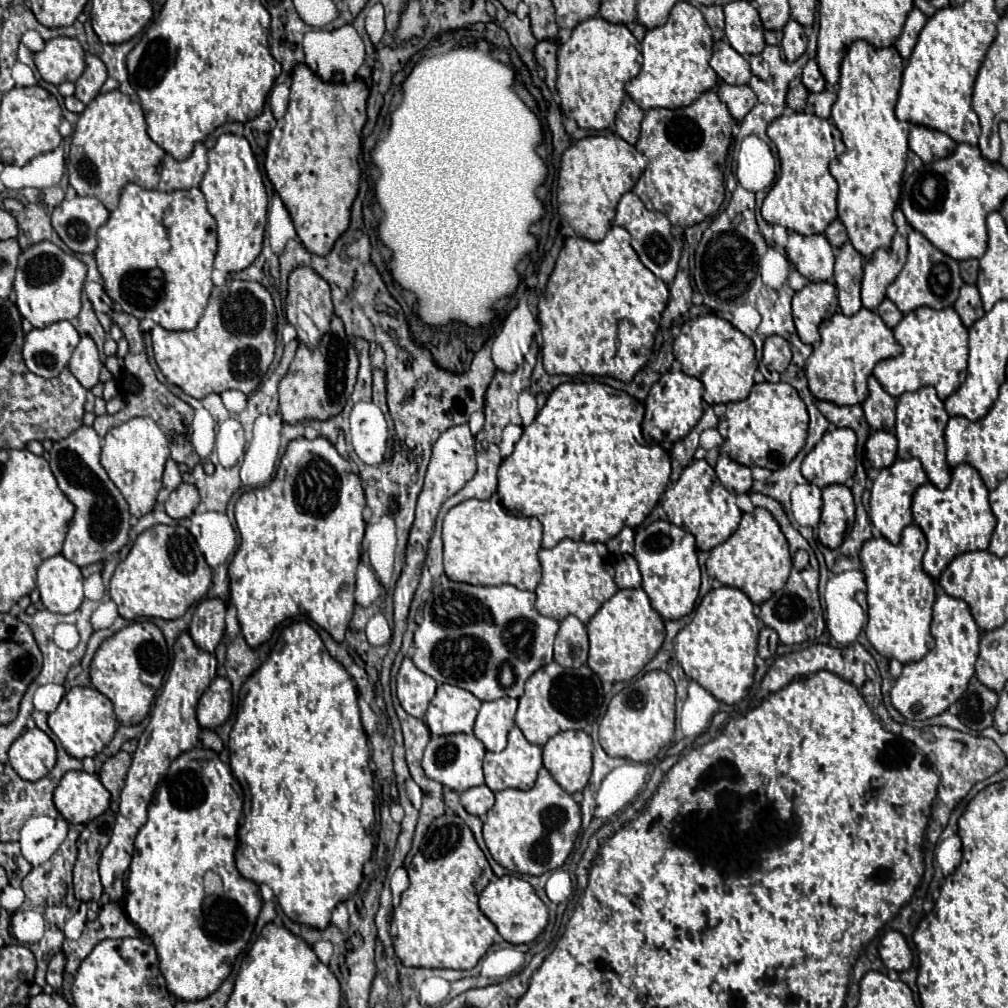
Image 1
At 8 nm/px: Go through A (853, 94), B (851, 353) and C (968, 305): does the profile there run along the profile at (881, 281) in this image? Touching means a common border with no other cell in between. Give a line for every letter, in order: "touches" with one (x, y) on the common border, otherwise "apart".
A: touches (893, 234)
B: touches (868, 309)
C: apart

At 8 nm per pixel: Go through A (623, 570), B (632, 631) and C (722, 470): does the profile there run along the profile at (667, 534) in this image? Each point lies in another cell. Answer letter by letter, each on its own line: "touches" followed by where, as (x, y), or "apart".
A: touches (638, 568)
B: touches (651, 604)
C: apart

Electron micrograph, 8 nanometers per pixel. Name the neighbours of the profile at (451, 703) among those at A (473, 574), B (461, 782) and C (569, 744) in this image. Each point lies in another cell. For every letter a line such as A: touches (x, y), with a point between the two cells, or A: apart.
A: apart
B: touches (451, 733)
C: apart

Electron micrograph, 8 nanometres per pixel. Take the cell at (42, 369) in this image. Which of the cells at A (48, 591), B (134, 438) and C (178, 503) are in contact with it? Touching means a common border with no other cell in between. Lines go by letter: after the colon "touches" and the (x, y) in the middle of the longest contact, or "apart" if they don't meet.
A: apart
B: apart
C: apart

